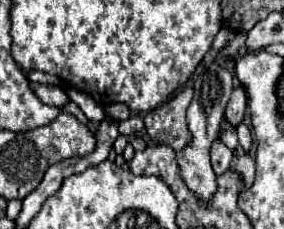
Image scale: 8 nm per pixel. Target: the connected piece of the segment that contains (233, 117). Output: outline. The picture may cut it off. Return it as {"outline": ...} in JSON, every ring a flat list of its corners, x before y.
{"outline":[[236,86,234,92,232,92,232,98,230,98,228,106,226,106,226,118,228,118,234,126,238,126,238,124,242,122,244,114,246,114,246,100,248,100,248,98,246,98,244,88,242,88,242,86]]}

